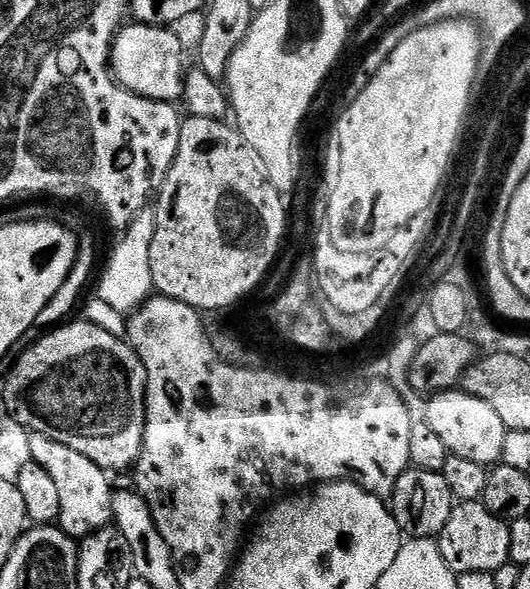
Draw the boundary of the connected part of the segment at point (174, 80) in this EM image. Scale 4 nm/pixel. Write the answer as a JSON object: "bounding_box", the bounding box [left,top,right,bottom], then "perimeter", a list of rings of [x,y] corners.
{"bounding_box":[111,22,185,103],"perimeter":[[[130,22],[117,33],[113,41],[111,70],[122,87],[142,95],[144,99],[157,99],[161,103],[180,100],[185,92],[185,47],[168,27],[151,27],[147,23]]]}

